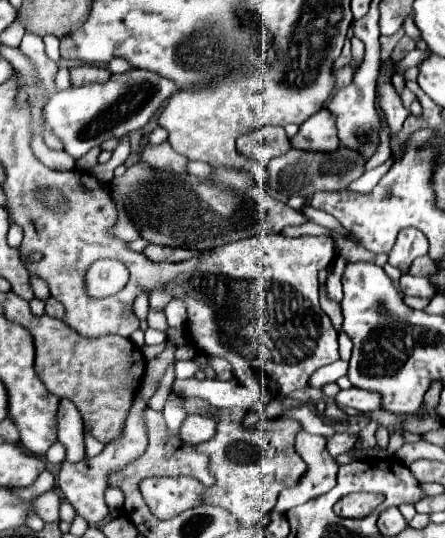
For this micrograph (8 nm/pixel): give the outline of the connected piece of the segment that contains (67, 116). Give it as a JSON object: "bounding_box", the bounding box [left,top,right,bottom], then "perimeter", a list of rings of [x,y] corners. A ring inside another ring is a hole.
{"bounding_box":[46,68,176,160],"perimeter":[[[132,68],[124,74],[112,74],[104,84],[90,82],[56,92],[46,104],[46,122],[54,134],[64,142],[64,150],[78,160],[90,148],[100,146],[108,138],[120,138],[132,130],[142,128],[162,102],[176,92],[172,80],[145,70]]]}

